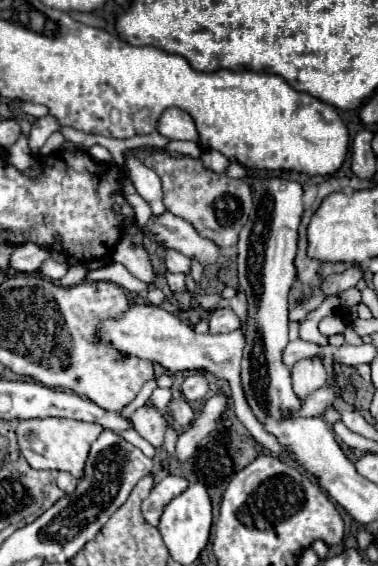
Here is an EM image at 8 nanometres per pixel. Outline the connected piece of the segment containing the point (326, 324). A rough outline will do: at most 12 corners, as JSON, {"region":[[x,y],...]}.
{"region":[[340,315],[324,317],[320,333],[330,337],[344,333],[348,321]]}

